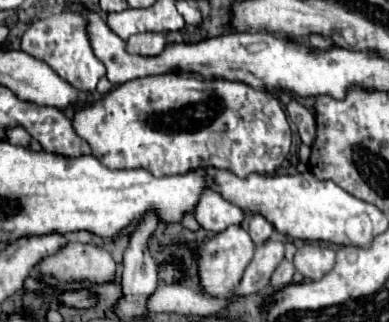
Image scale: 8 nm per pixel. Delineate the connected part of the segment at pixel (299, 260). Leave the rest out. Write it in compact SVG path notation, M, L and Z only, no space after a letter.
M304 244L294 254L294 266L306 280L322 280L336 262L336 254L326 244Z

